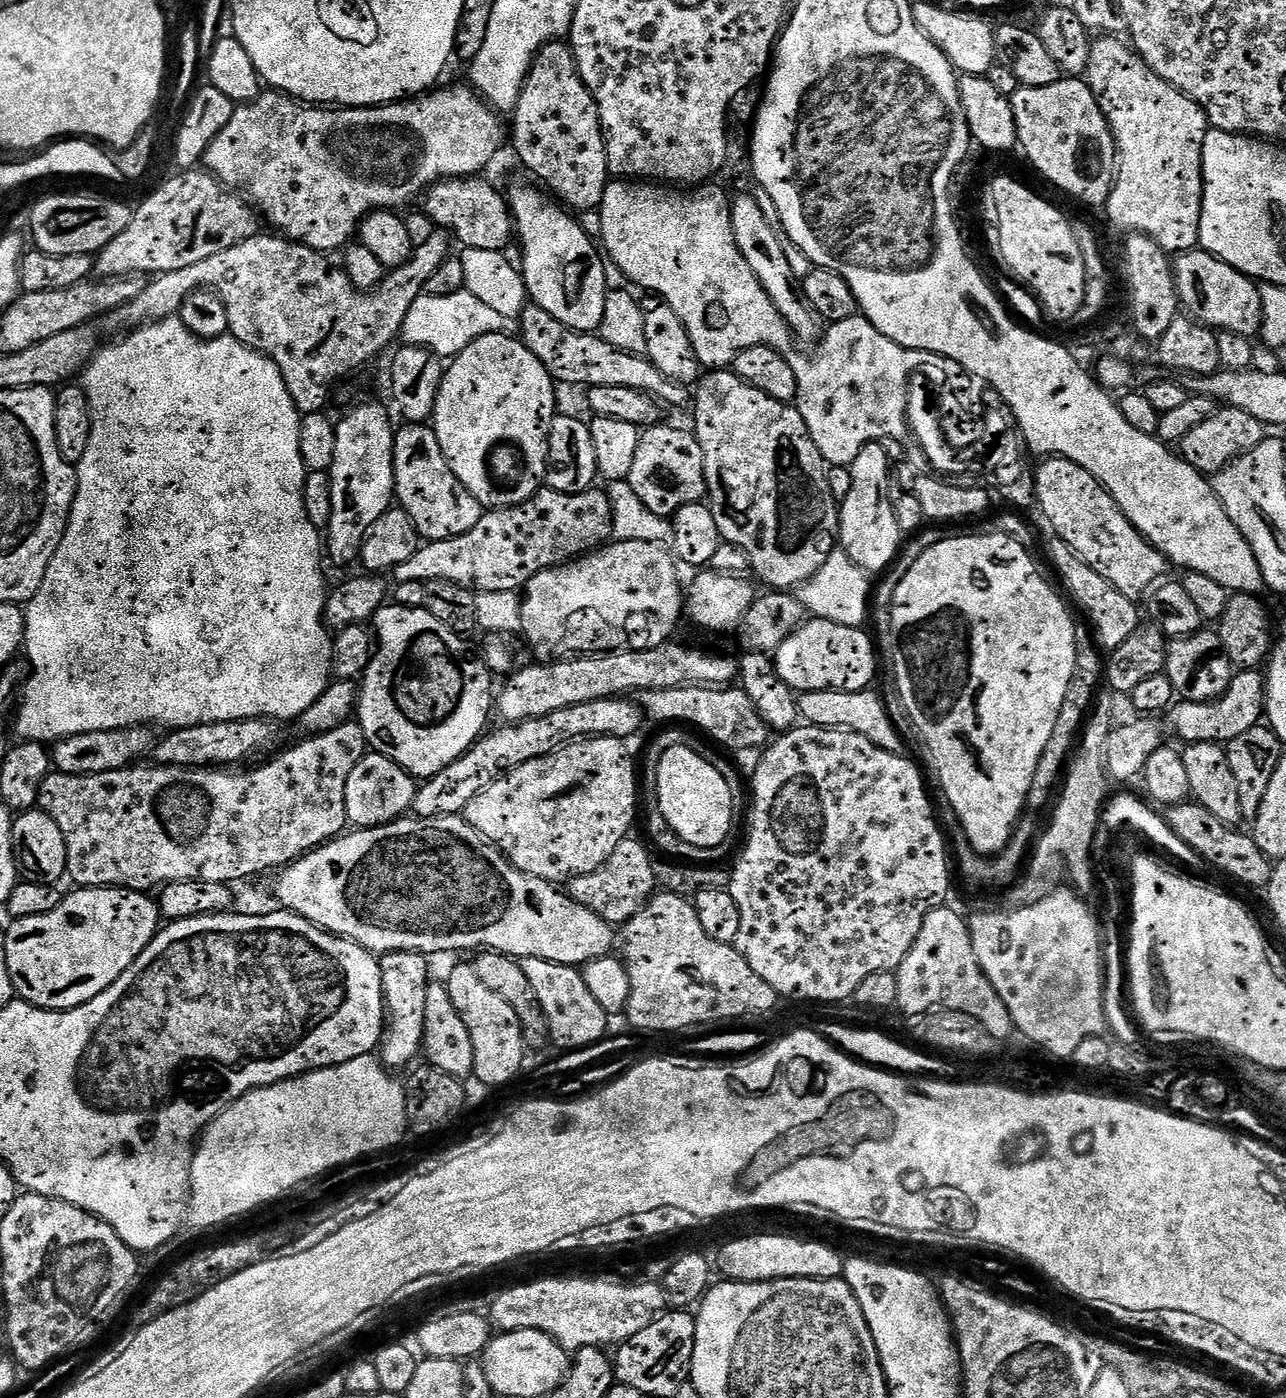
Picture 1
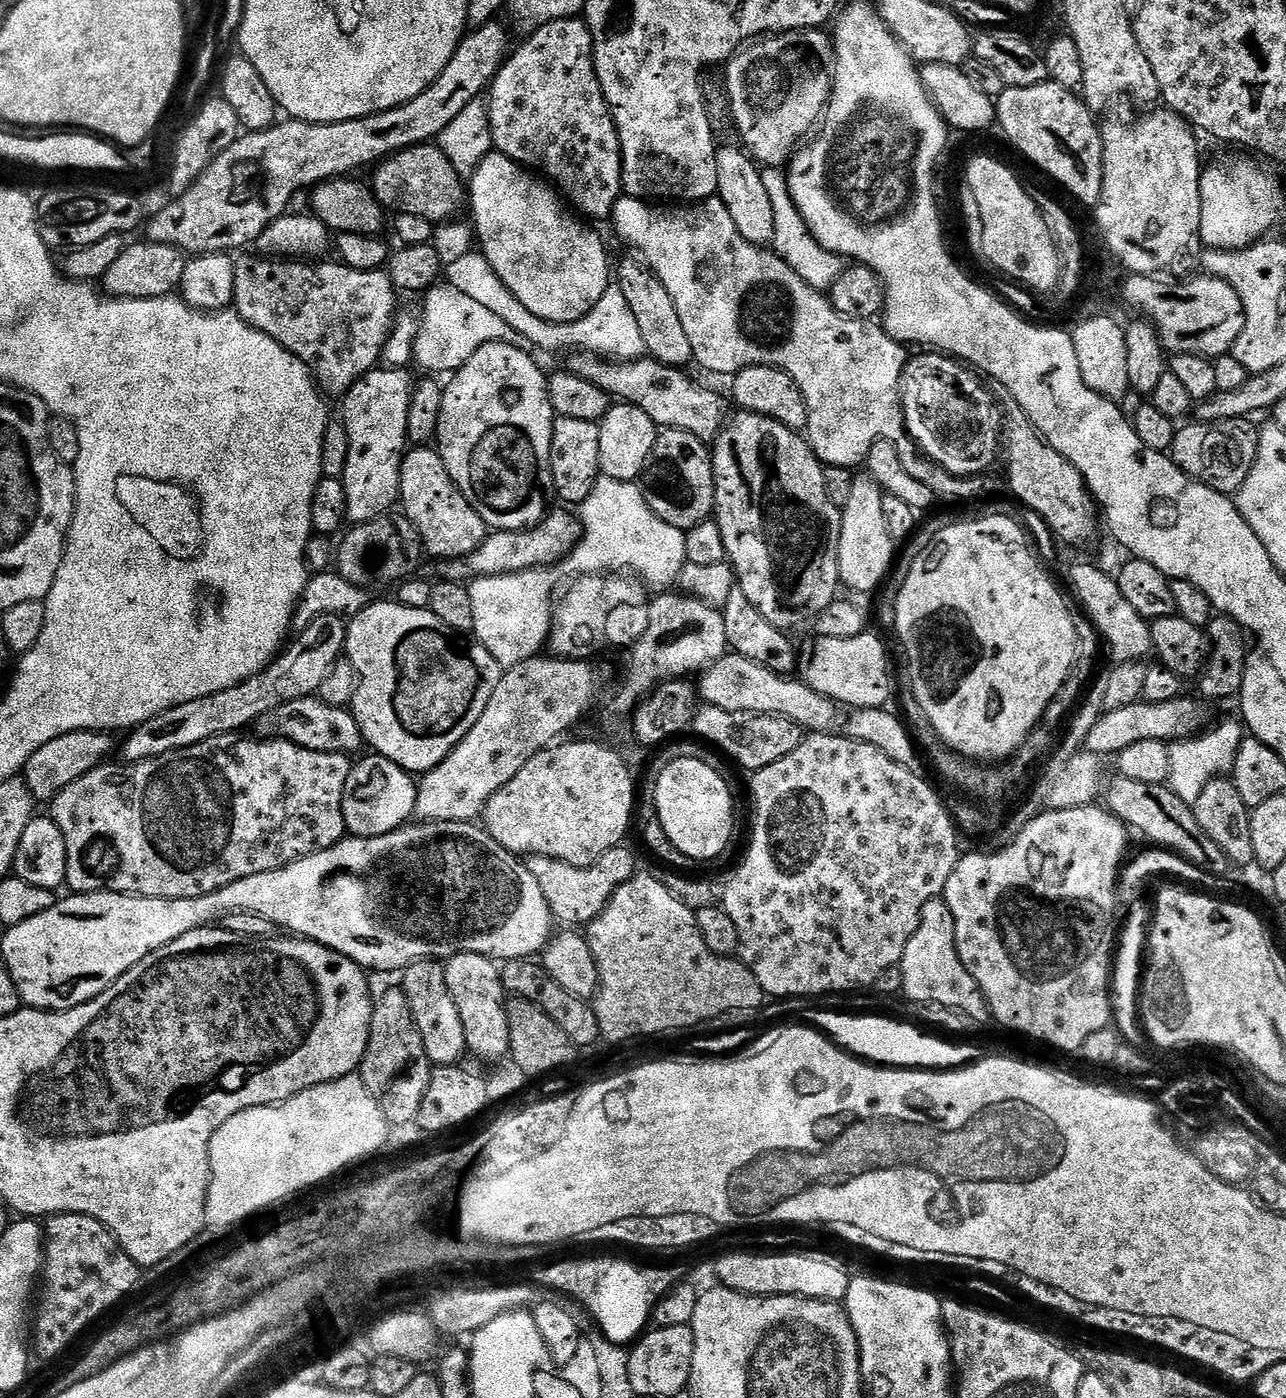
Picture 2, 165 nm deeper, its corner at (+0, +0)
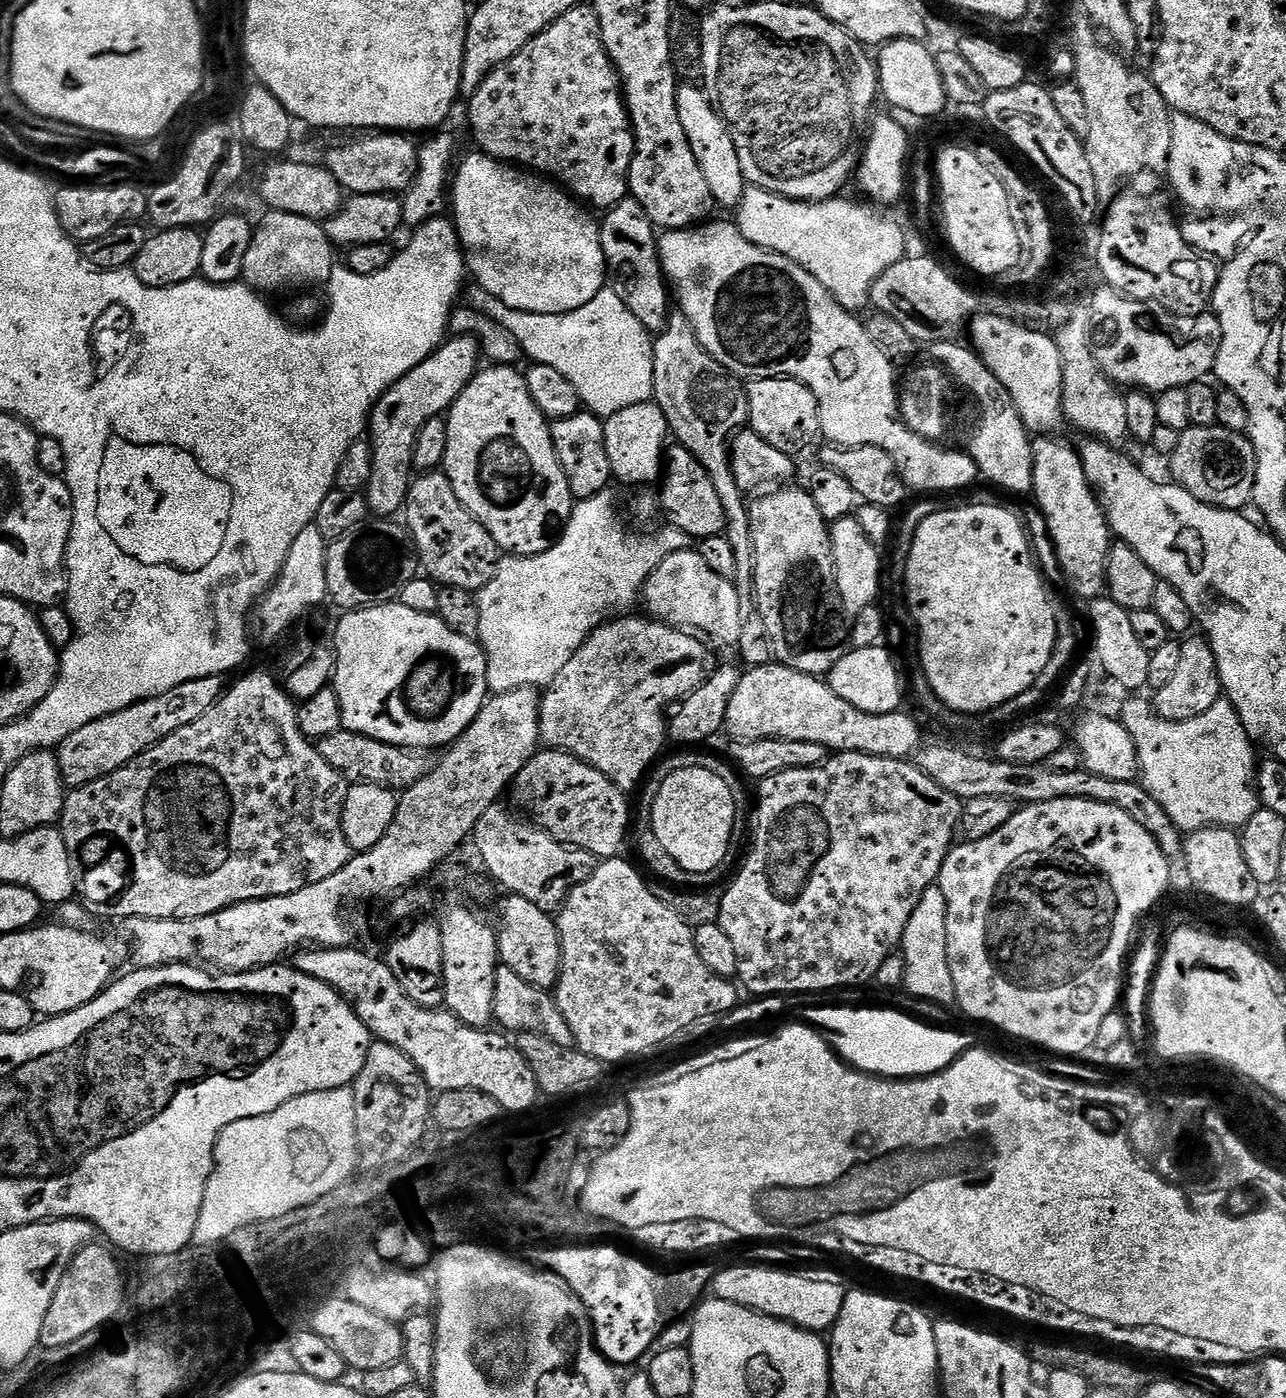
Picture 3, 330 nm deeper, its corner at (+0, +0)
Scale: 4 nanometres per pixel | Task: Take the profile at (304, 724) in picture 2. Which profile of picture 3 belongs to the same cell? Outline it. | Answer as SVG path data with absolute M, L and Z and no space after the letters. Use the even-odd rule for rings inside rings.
M347 730L322 738L318 747L326 763L334 766L334 770L338 770L338 774L342 774L349 785L377 784L383 788L403 790L414 786L414 782L418 782L434 766L433 761L428 761L427 751L399 748Z

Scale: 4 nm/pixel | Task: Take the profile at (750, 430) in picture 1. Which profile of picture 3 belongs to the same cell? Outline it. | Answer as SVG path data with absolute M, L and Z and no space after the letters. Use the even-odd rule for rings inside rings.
M784 486L771 494L761 495L748 506L750 530L754 538L756 610L764 623L768 641L772 643L775 663L784 664L790 670L798 670L802 674L824 678L844 657L850 628L847 623L836 620L836 612L841 611L841 606L829 521L824 520L818 506L814 506L811 491L804 489L803 492L800 488L792 487Z

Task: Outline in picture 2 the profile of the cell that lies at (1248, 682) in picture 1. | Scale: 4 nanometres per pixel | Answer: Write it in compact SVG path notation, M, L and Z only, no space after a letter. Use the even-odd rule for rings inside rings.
M1187 696L1162 703L1146 703L1139 700L1119 710L1102 713L1088 733L1084 748L1085 751L1099 756L1106 756L1106 754L1116 756L1121 750L1132 746L1135 742L1175 742L1195 735L1201 729L1199 727L1205 718L1201 706Z

